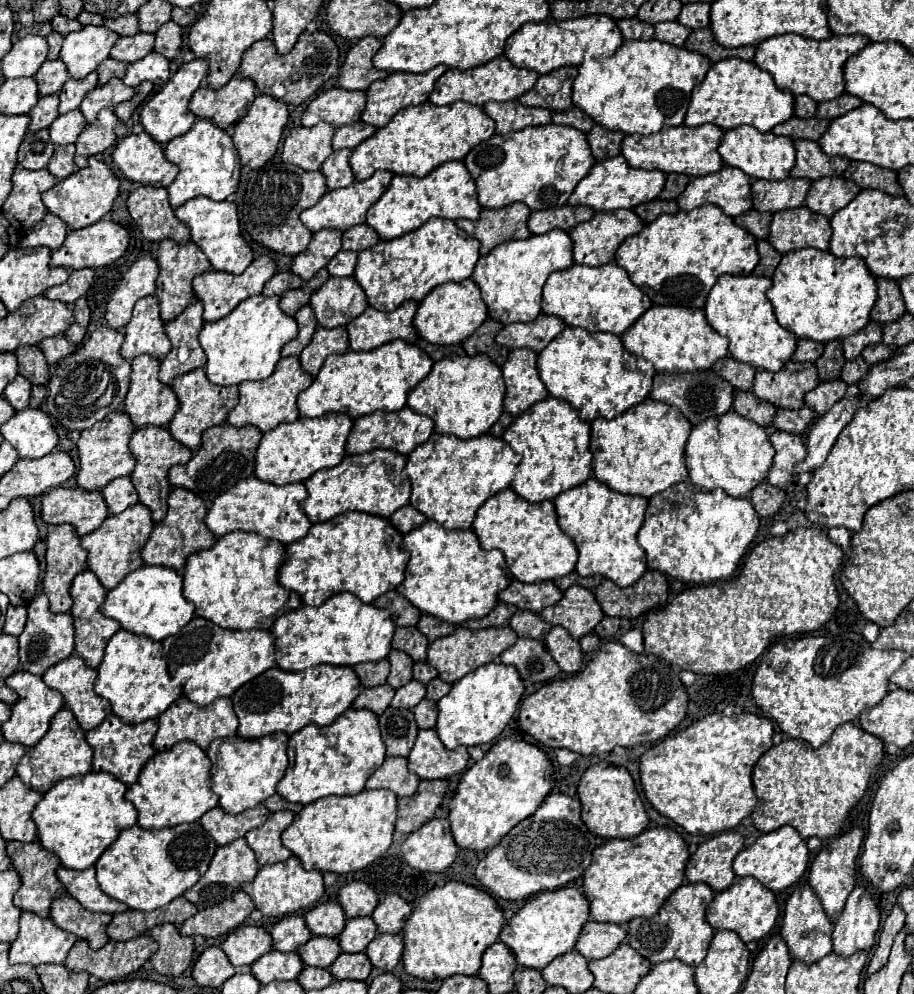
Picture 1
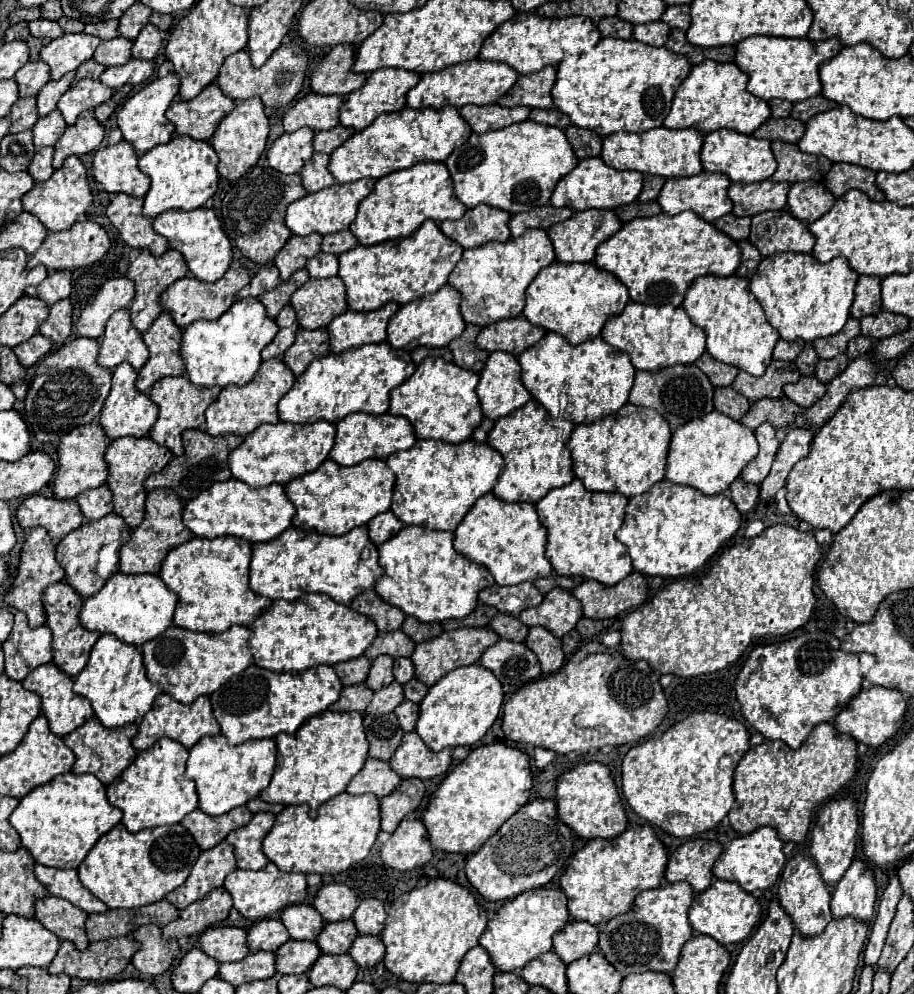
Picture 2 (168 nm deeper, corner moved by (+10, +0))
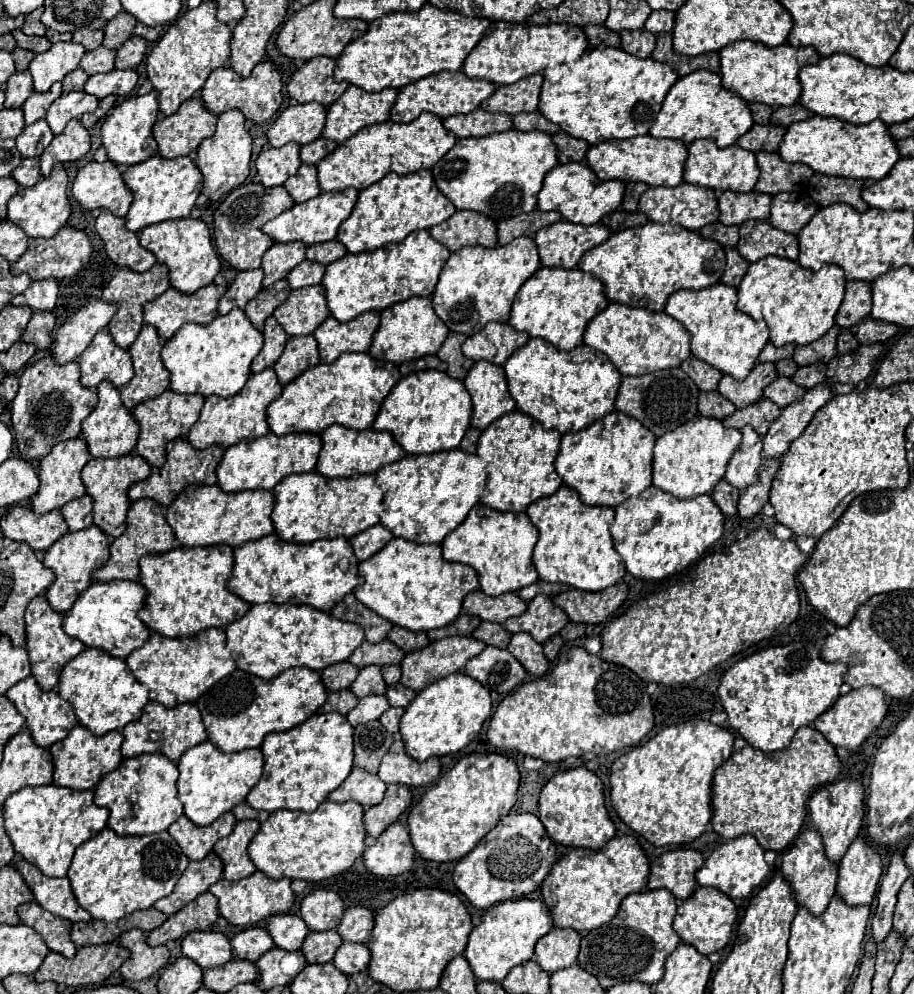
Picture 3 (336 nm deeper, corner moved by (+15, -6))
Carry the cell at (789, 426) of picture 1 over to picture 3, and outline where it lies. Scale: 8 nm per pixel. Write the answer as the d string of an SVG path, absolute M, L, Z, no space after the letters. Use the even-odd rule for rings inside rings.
M759 398L751 406L737 408L729 418L723 420L723 424L729 428L737 428L737 430L741 430L745 424L749 424L749 426L753 426L753 430L759 436L765 436L771 422L777 418L777 414L781 414L781 408L777 404L769 402L767 398Z

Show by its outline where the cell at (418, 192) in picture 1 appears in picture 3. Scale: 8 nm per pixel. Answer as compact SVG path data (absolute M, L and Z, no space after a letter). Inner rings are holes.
M421 170L405 176L391 172L381 182L359 192L351 216L345 222L341 222L337 240L351 254L359 254L385 246L389 242L401 242L407 234L415 230L429 230L431 226L445 222L453 212L455 206L449 202L449 198L445 198L437 190L429 170Z

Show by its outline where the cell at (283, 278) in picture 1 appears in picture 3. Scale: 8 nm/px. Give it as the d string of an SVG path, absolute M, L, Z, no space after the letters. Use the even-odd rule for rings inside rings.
M261 268L239 272L219 300L217 308L219 314L229 314L233 308L245 308L245 304L261 290L261 280L263 280Z

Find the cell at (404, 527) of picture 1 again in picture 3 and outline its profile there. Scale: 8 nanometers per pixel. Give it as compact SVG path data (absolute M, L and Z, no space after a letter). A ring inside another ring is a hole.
M377 524L377 526L371 526L369 530L353 536L353 538L349 540L349 544L351 544L353 554L357 556L357 560L363 562L363 560L367 560L369 556L373 556L375 552L379 552L391 538L393 538L393 536L389 534L389 530L385 530L381 524Z

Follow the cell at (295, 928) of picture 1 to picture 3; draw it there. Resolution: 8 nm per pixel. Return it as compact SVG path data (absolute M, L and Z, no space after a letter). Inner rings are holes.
M255 926L255 928L247 928L247 930L237 932L231 938L231 948L233 948L235 958L255 962L257 958L261 958L261 954L265 954L267 950L273 948L273 940L267 930Z

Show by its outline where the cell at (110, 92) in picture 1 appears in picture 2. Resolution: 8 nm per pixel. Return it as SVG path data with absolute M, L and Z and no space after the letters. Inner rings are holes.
M86 78L82 82L76 82L58 102L58 110L62 112L66 124L74 124L80 112L94 110L96 106L108 102L112 98L114 90L104 86L100 80Z

